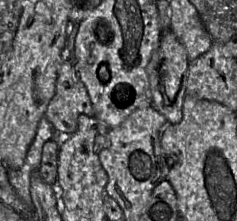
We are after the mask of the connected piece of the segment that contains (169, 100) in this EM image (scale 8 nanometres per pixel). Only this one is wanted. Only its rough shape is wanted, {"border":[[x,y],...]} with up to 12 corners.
{"border":[[171,30],[147,64],[151,104],[182,120],[189,59]]}

